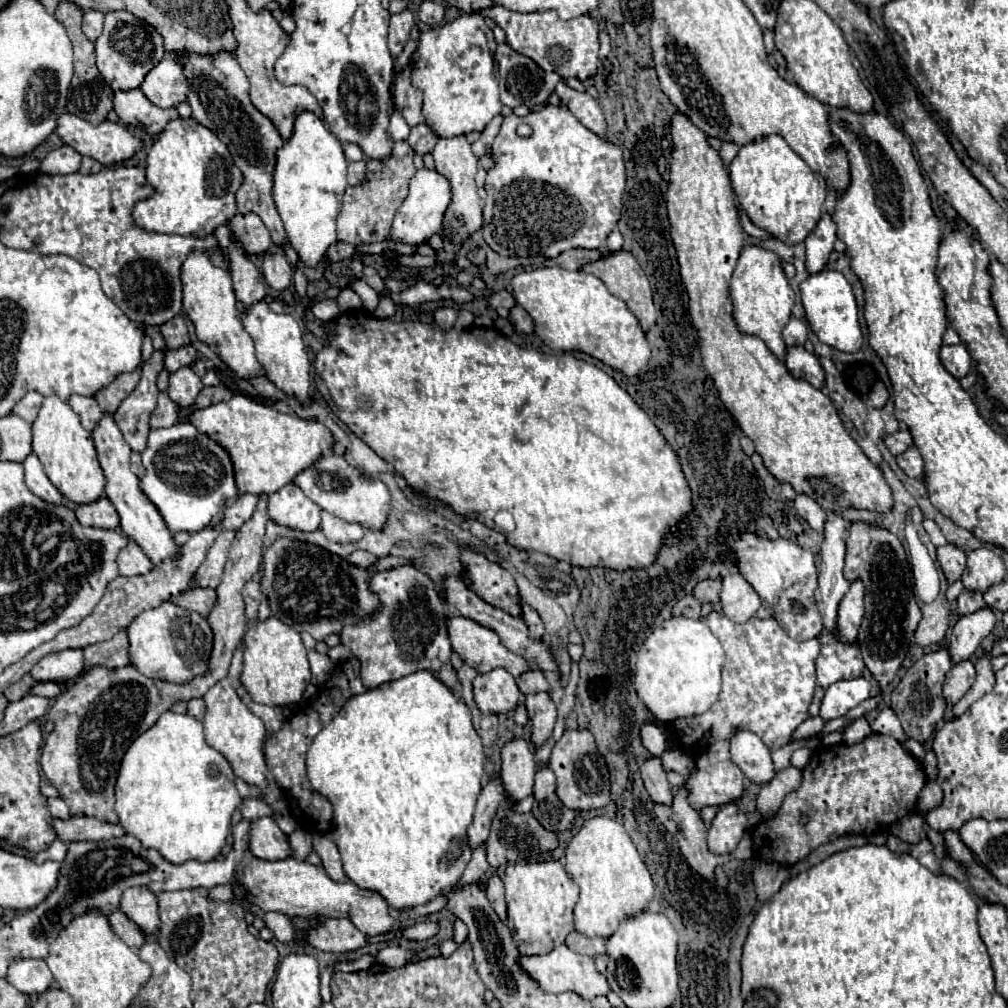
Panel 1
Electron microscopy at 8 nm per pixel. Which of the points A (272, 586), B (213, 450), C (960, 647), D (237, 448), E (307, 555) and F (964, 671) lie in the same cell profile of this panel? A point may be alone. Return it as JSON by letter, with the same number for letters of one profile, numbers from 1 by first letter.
{"A":1,"B":2,"C":3,"D":4,"E":1,"F":5}

